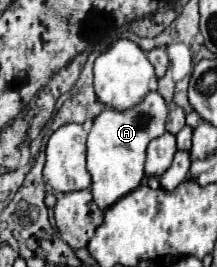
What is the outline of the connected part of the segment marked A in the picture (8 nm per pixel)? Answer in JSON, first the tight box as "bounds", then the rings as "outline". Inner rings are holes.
{"bounds":[88,93,168,209],"outline":[[[148,93],[148,97],[136,105],[136,109],[126,109],[124,113],[116,113],[114,109],[104,109],[92,125],[92,131],[88,133],[88,171],[92,175],[92,195],[94,195],[94,203],[100,209],[108,209],[112,207],[118,199],[122,199],[124,195],[128,195],[130,191],[138,189],[142,185],[144,179],[144,157],[146,157],[146,147],[152,139],[164,135],[164,125],[166,125],[166,117],[168,117],[168,109],[164,99],[160,97],[160,93]]]}

